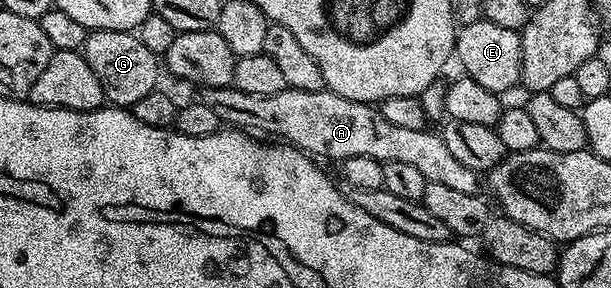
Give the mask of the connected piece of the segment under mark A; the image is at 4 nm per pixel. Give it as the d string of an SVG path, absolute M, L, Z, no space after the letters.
M223 86L213 90L205 89L202 94L202 101L214 112L218 112L221 123L232 128L239 128L245 132L257 132L261 130L264 134L273 134L273 139L283 140L287 145L295 146L297 150L303 150L305 154L313 159L336 158L343 160L350 156L370 156L374 160L385 163L390 160L403 160L413 168L418 168L422 176L426 176L428 182L447 184L458 192L477 193L482 186L482 178L479 173L466 164L461 164L448 149L440 138L439 133L431 134L428 128L415 130L414 128L397 128L395 124L390 124L390 120L384 119L379 109L375 105L367 102L355 102L346 100L346 96L338 96L330 89L322 89L318 92L302 92L291 88L282 92L274 92L274 96L253 96L250 92L242 92L235 86Z

